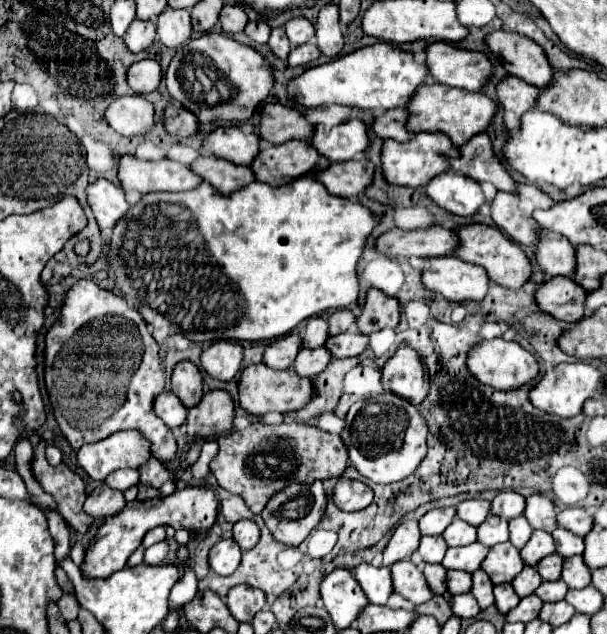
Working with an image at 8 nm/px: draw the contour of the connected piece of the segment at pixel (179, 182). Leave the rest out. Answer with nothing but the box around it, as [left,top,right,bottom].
[118,155,202,193]

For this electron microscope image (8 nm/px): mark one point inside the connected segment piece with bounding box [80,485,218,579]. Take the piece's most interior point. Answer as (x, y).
(195, 508)

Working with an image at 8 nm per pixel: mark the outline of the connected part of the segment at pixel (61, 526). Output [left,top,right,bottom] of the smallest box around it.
[44,509,70,563]

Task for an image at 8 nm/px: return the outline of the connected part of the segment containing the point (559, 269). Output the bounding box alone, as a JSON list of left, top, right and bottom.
[536,229,574,277]

